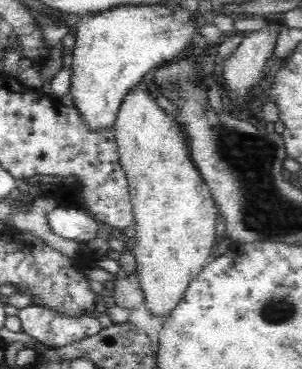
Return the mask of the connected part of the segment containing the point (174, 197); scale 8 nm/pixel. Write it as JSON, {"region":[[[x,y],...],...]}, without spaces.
{"region":[[[143,84],[137,85],[125,97],[113,124],[117,132],[118,156],[125,170],[133,211],[135,235],[132,255],[136,261],[137,273],[134,280],[143,294],[145,312],[151,318],[166,320],[181,301],[189,282],[213,257],[213,248],[217,246],[218,238],[215,223],[220,211],[213,202],[209,189],[190,163],[182,135],[172,117],[165,115],[156,106]]]}

